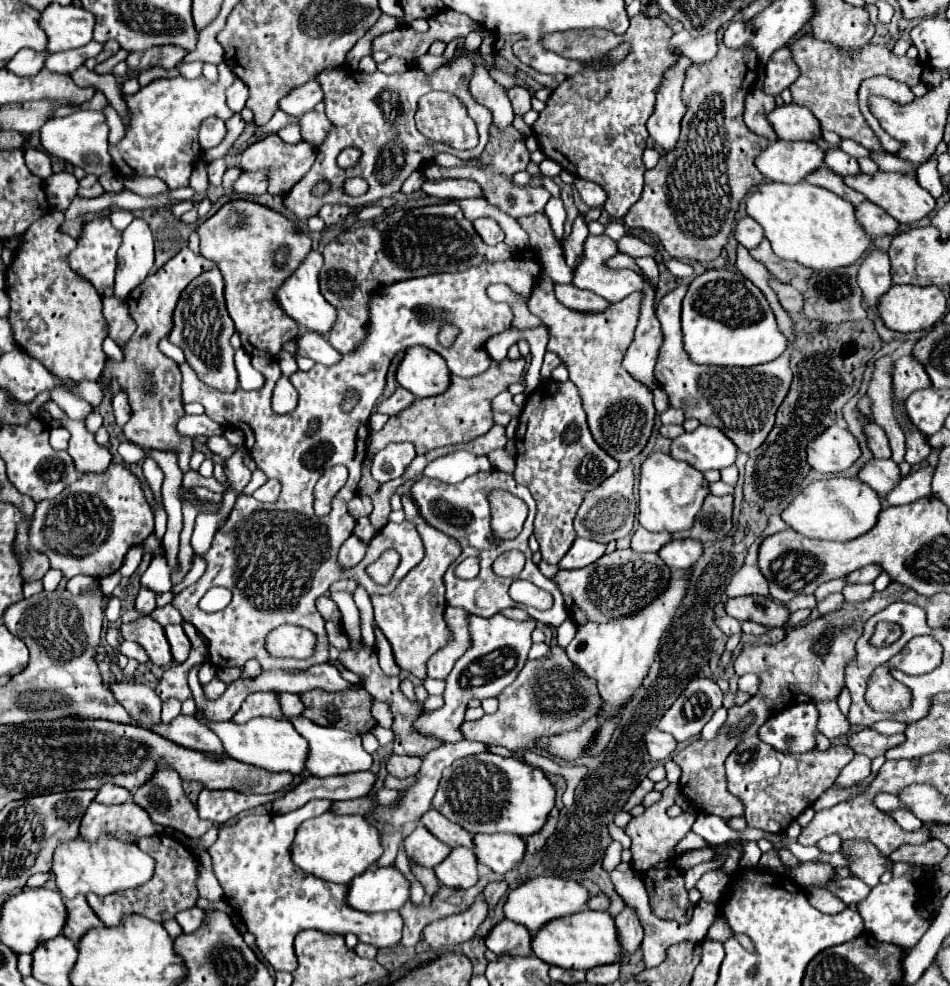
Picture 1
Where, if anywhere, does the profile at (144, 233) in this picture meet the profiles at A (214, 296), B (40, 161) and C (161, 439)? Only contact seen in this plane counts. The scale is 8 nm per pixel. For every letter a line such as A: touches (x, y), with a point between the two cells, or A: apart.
A: apart
B: apart
C: touches (144, 279)

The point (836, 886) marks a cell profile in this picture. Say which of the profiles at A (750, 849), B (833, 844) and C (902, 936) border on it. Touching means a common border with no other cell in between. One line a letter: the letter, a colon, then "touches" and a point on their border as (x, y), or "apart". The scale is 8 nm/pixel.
A: apart
B: apart
C: touches (866, 896)

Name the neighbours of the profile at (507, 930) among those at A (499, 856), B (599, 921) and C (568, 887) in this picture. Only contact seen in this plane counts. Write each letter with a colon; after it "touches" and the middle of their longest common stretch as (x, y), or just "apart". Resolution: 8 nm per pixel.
A: apart
B: touches (531, 945)
C: touches (519, 923)

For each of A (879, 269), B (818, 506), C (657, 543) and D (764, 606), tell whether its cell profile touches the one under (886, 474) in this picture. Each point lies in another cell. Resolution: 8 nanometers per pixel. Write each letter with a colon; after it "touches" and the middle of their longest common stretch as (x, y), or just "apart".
A: apart
B: touches (869, 486)
C: apart
D: apart

